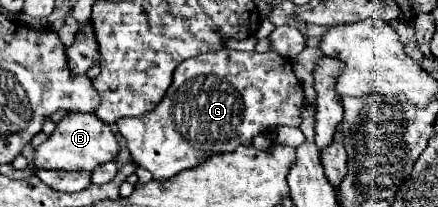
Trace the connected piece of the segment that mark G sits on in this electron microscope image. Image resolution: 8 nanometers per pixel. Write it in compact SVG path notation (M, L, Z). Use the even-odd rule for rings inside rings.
M217 50L183 60L173 72L173 84L169 86L165 98L157 104L157 108L143 116L123 118L117 122L117 128L127 138L127 148L133 156L133 162L149 170L153 174L153 180L165 182L181 170L197 166L207 156L213 156L213 148L215 154L233 152L241 144L251 144L253 136L259 132L267 132L277 126L299 126L303 122L303 102L305 94L299 78L293 72L293 64L279 52L269 50L265 54L259 54Z

